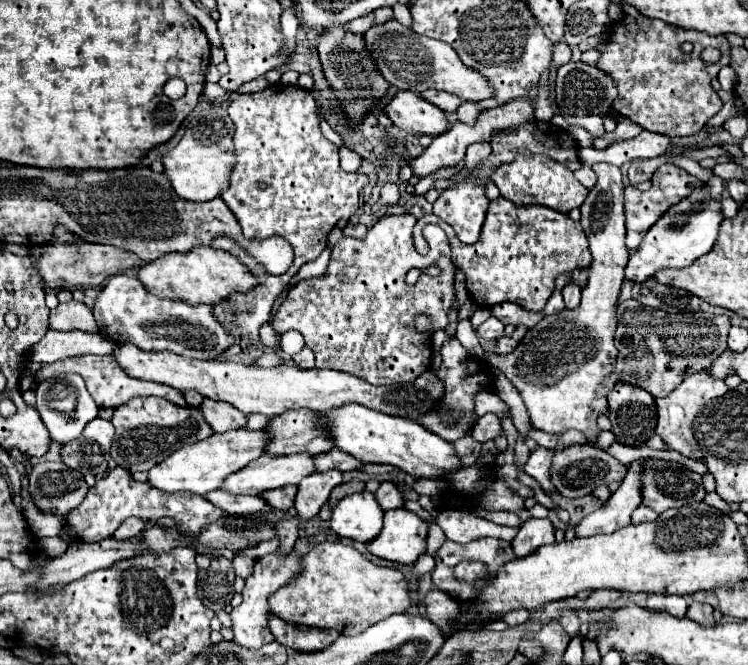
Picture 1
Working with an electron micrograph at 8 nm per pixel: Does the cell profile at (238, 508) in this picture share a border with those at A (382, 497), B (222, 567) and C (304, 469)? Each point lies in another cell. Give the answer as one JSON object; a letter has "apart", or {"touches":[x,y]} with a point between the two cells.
{"A":"apart","B":"apart","C":{"touches":[238,495]}}

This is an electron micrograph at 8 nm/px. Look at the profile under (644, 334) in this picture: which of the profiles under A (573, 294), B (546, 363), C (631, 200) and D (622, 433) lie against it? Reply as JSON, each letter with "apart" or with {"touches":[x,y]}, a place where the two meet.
{"A":"apart","B":{"touches":[614,342]},"C":"apart","D":{"touches":[639,388]}}

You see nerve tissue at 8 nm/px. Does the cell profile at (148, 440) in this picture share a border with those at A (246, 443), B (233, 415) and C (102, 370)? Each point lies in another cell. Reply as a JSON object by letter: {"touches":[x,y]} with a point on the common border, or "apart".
{"A":{"touches":[178,448]},"B":{"touches":[205,419]},"C":{"touches":[148,396]}}

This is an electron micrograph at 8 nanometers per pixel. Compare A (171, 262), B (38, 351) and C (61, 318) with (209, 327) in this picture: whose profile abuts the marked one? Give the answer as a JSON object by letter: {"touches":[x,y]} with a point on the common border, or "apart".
{"A":{"touches":[169,298]},"B":{"touches":[107,336]},"C":{"touches":[95,321]}}

